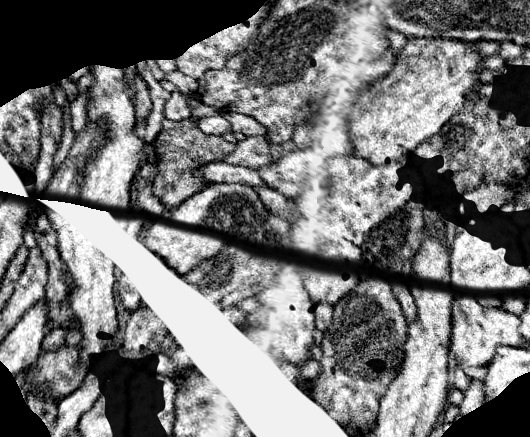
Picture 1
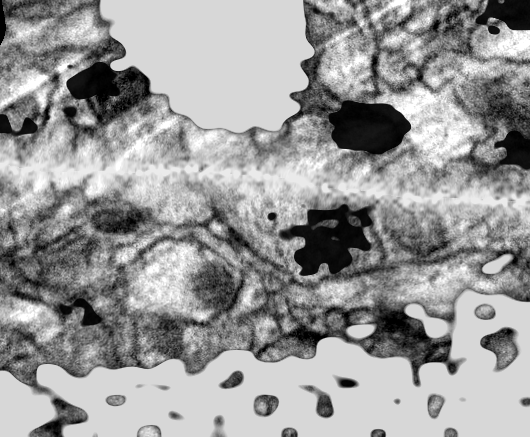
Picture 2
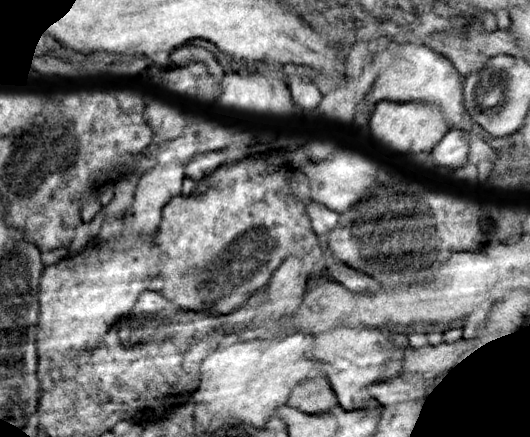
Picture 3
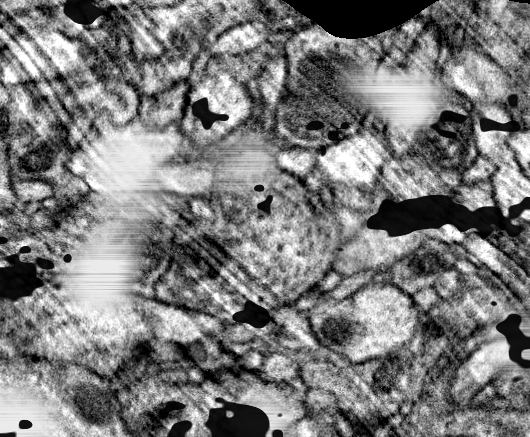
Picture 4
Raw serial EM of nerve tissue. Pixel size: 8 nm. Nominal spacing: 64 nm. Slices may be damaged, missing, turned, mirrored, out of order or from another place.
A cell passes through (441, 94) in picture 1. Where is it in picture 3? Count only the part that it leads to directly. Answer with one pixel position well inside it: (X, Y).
(80, 297)

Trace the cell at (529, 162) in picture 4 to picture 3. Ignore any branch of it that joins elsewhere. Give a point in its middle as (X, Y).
(499, 95)

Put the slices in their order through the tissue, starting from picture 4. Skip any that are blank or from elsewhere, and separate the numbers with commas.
4, 2, 3, 1

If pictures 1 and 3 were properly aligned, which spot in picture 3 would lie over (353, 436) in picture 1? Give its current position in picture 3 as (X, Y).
(489, 224)

